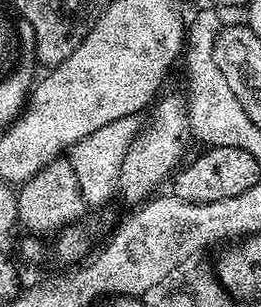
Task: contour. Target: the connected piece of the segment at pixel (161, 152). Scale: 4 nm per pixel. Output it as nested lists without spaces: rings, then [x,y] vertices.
[[[159,97],[153,108],[147,124],[139,129],[126,157],[122,162],[122,169],[117,182],[117,191],[131,204],[140,204],[148,200],[166,178],[177,169],[180,158],[186,148],[186,138],[189,139],[188,114],[185,101],[180,97]]]

